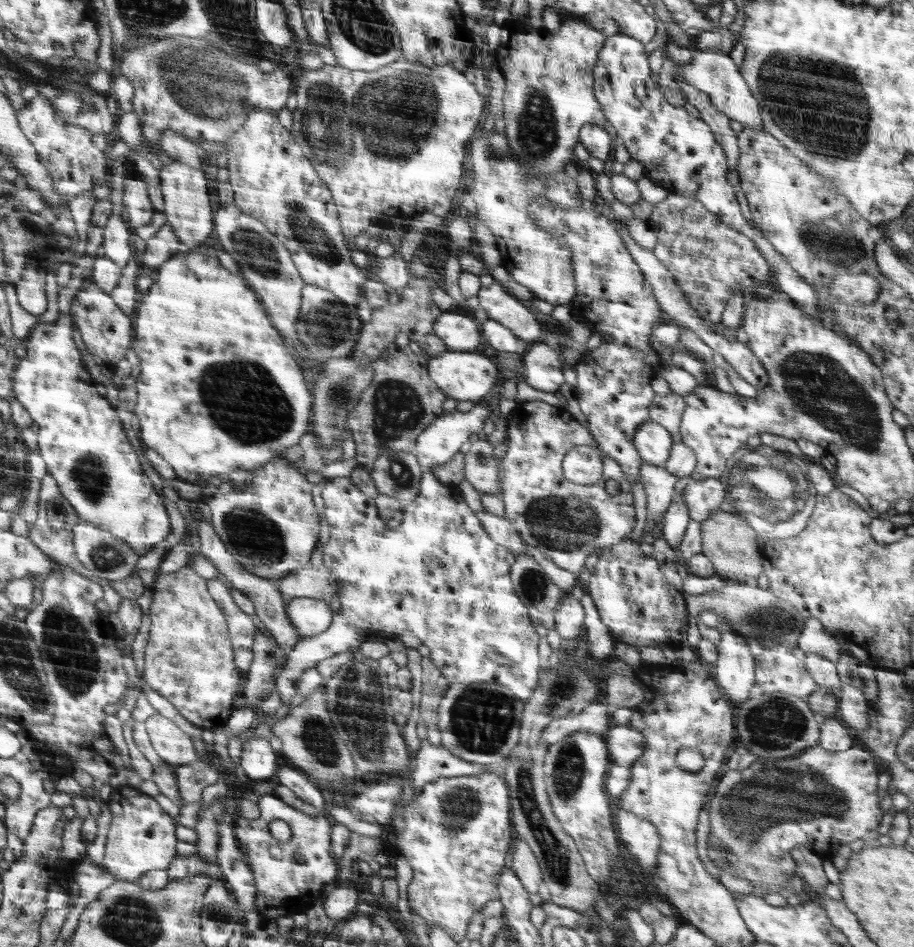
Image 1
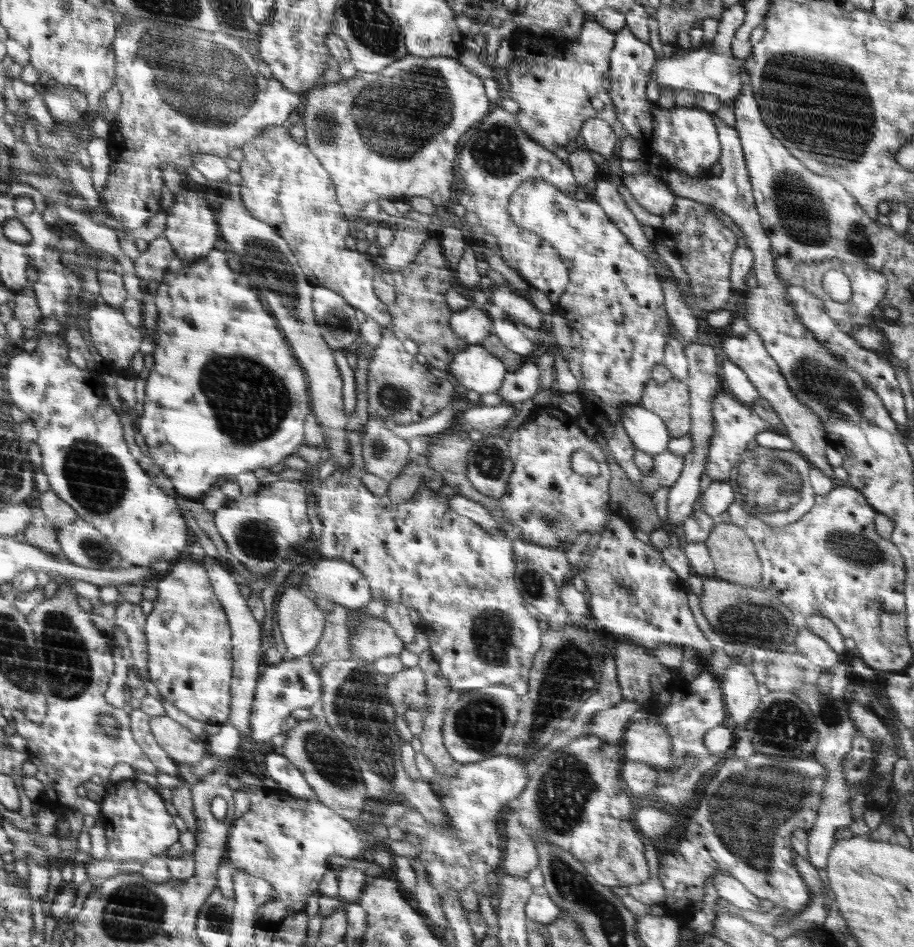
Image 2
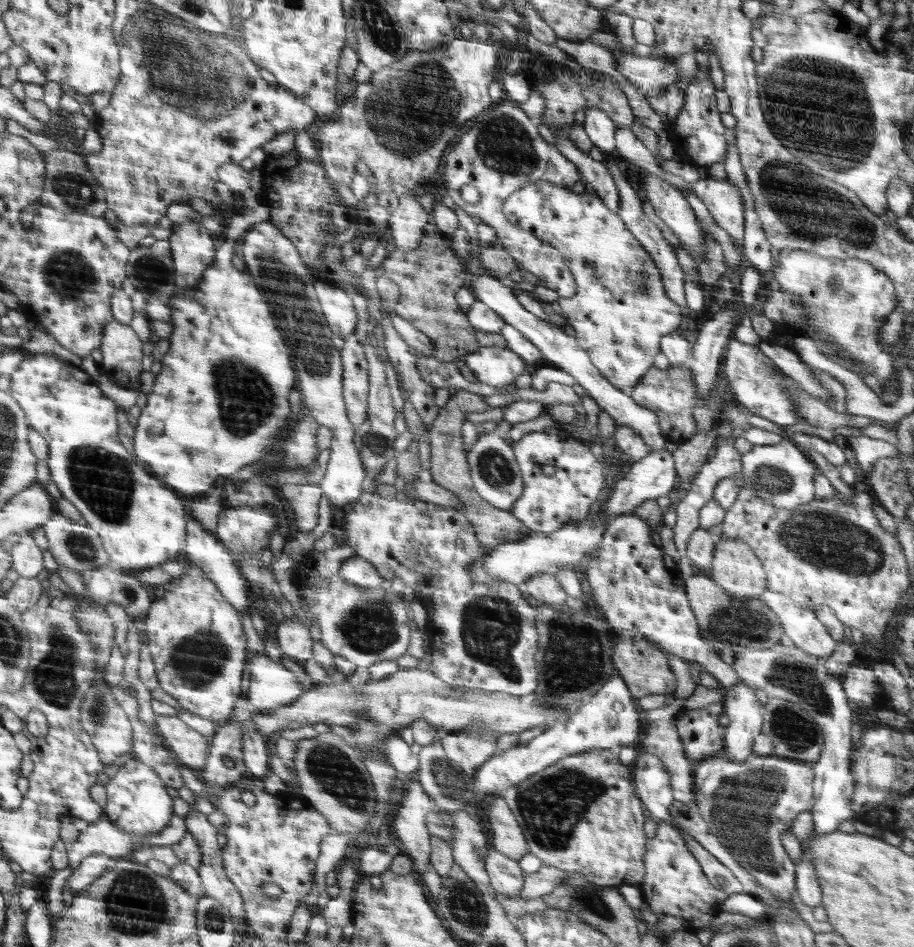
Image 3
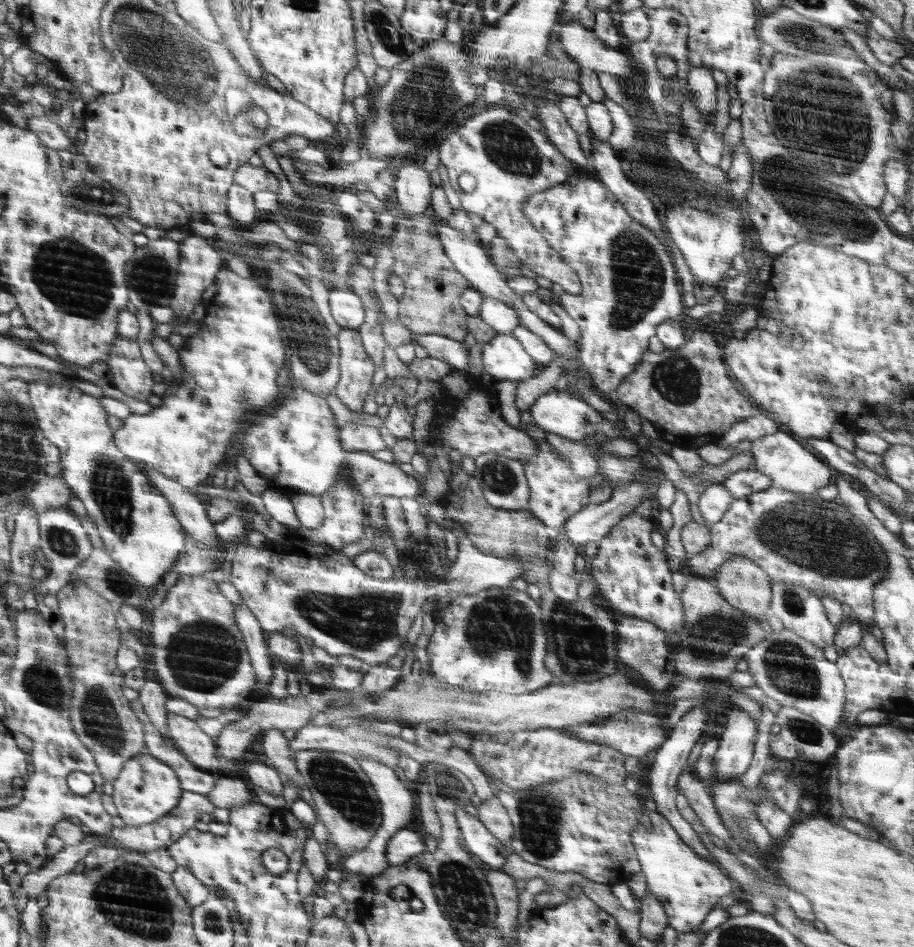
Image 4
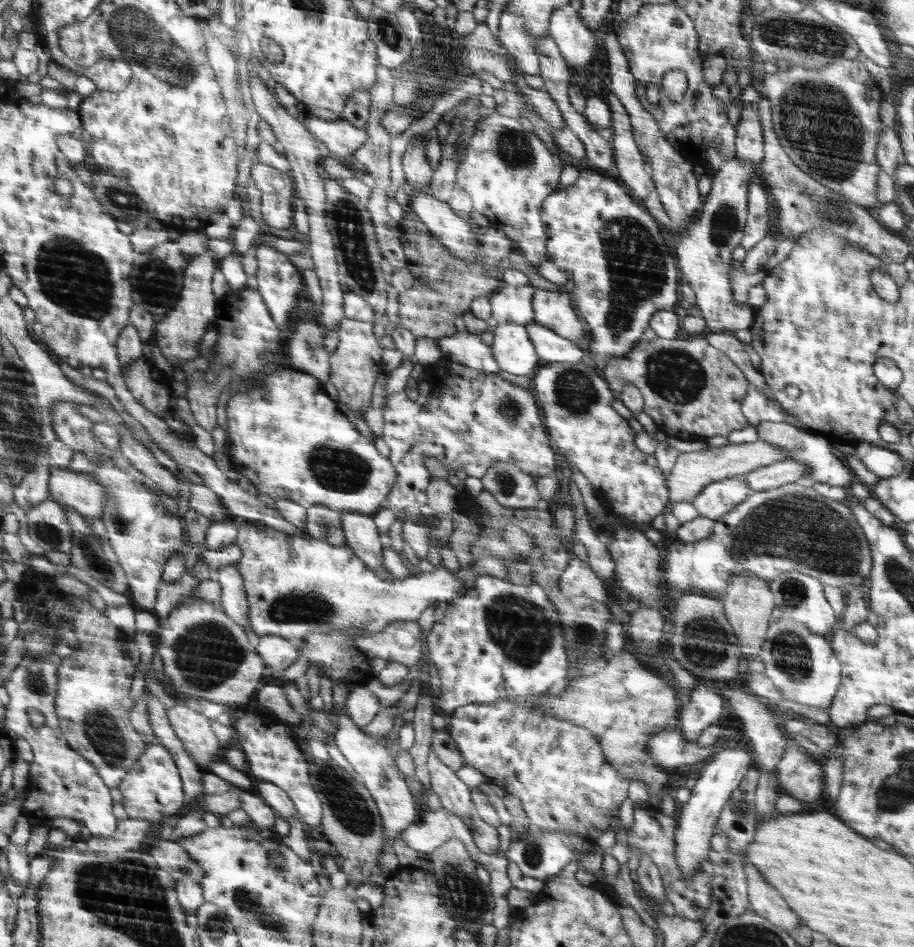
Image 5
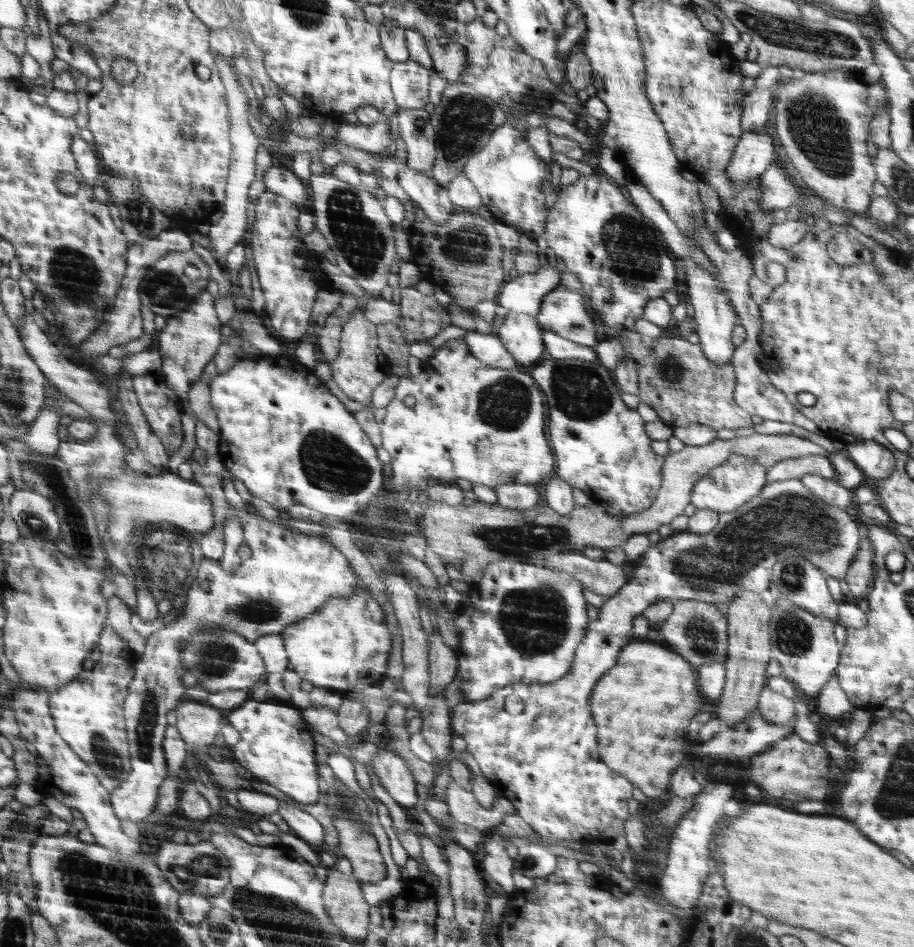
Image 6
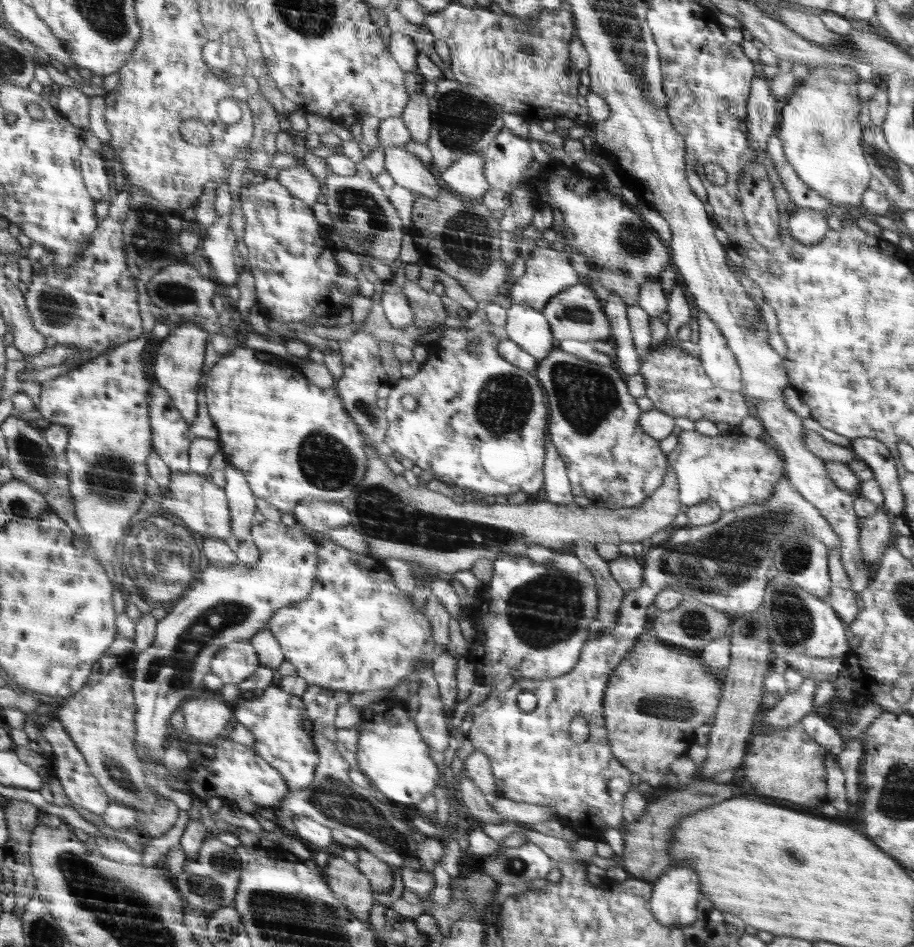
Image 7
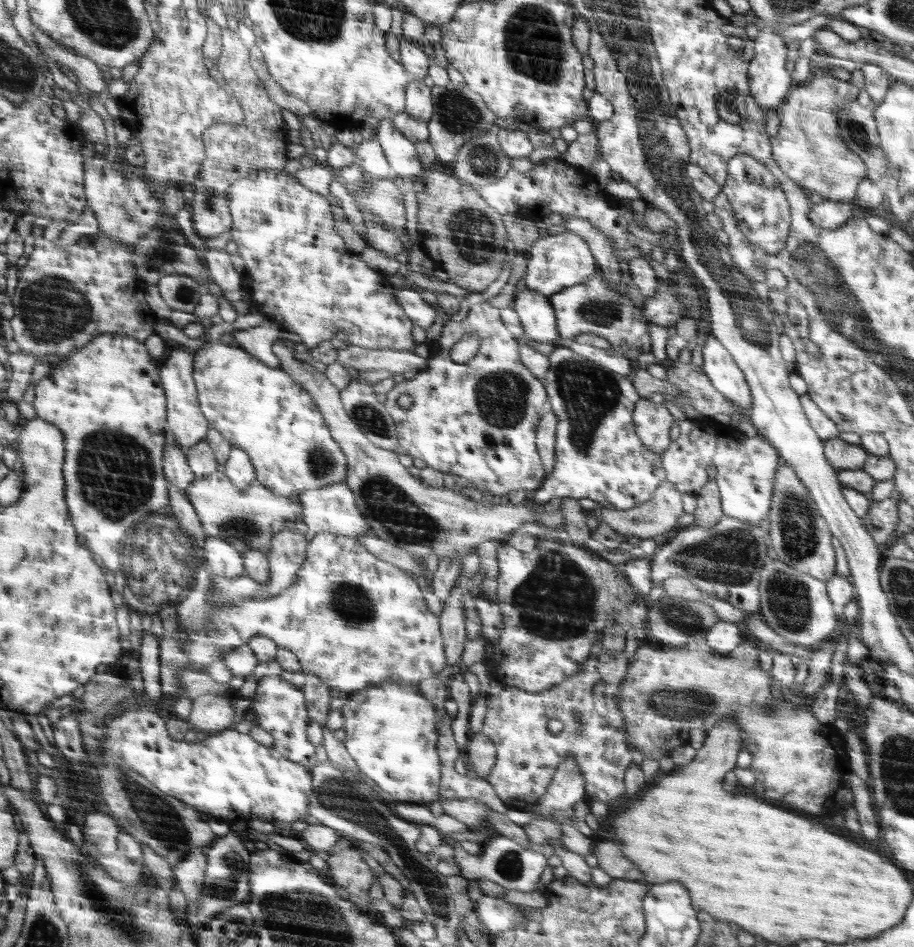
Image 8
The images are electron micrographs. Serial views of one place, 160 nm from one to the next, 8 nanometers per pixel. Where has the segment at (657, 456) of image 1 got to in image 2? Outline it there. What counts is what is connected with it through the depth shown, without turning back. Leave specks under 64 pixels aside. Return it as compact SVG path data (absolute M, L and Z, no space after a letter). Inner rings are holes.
M640 404L622 405L618 410L624 421L624 432L636 449L652 456L666 451L671 437L665 423L654 412Z

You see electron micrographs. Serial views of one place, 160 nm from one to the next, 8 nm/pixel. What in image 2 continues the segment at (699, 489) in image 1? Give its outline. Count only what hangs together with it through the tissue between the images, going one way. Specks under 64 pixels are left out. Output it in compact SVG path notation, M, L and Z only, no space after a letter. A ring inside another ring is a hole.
M729 480L710 484L705 493L699 495L699 509L708 516L719 519L722 512L726 512L731 502L738 499L736 487Z

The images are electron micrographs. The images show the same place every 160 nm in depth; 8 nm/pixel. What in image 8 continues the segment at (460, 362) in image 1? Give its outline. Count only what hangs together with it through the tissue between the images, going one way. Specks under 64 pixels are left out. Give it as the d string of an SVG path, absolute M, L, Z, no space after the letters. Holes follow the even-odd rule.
M522 289L512 304L518 314L524 334L538 342L558 341L556 315L549 297L535 290Z

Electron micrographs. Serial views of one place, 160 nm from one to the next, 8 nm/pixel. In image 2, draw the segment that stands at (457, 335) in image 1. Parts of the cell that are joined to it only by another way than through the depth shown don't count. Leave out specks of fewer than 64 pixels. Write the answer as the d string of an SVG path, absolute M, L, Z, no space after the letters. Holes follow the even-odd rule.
M472 301L466 308L453 312L450 325L470 345L480 345L493 330L493 318L488 309Z

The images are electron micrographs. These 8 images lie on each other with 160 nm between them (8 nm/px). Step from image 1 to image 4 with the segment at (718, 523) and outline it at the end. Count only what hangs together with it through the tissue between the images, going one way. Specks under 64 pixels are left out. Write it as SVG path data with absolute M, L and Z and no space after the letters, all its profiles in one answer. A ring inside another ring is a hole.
M730 558L717 568L718 592L740 612L766 622L771 601L769 576L748 558Z

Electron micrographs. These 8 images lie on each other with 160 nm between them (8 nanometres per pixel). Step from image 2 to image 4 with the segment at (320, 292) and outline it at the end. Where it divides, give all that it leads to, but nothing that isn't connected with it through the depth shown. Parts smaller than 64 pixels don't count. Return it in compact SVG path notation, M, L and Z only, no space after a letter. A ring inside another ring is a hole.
M330 289L329 306L340 328L358 328L368 316L364 300L352 289Z

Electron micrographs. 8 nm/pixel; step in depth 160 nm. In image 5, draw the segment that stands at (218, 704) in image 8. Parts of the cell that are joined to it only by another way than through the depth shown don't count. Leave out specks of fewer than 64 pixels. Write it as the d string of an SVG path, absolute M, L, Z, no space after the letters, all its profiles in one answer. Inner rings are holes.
M181 703L167 709L169 723L183 747L192 755L201 769L207 771L214 754L220 750L210 720L200 711Z

